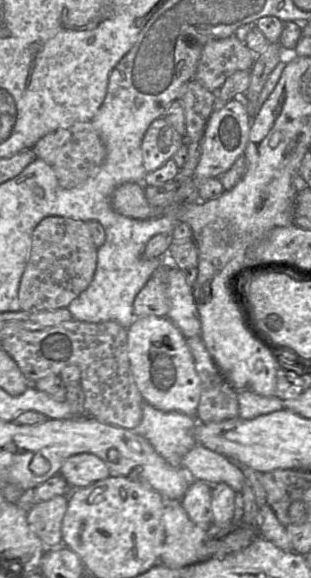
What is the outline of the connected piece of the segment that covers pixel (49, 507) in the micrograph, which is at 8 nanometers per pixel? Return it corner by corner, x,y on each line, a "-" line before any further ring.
68,495
37,502
27,513
27,522
46,548
62,545
61,524
67,510

